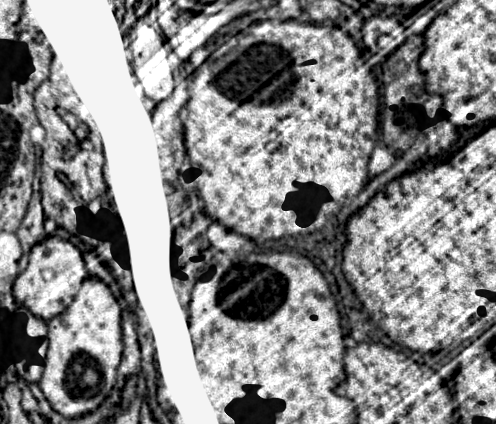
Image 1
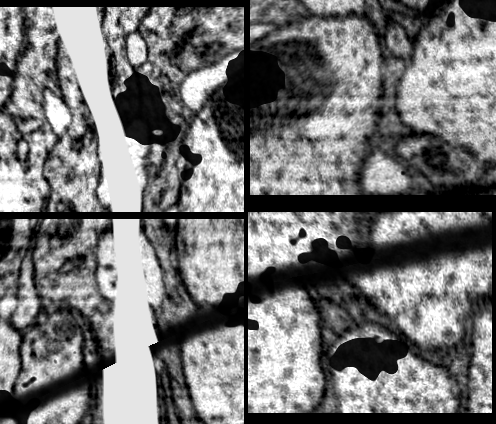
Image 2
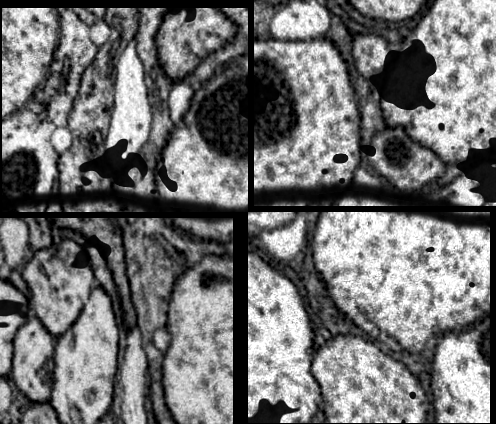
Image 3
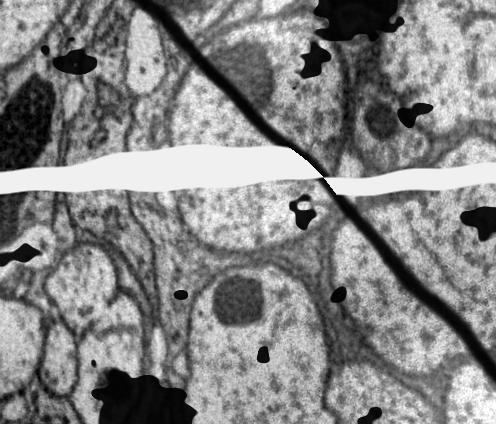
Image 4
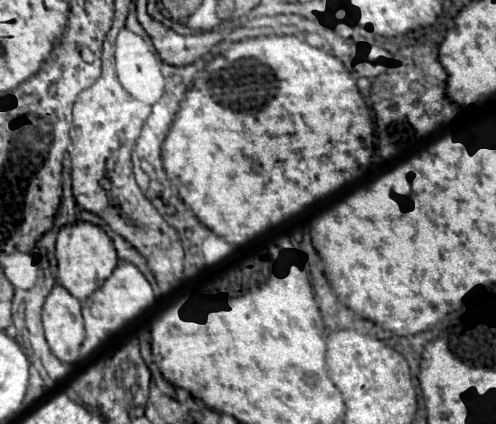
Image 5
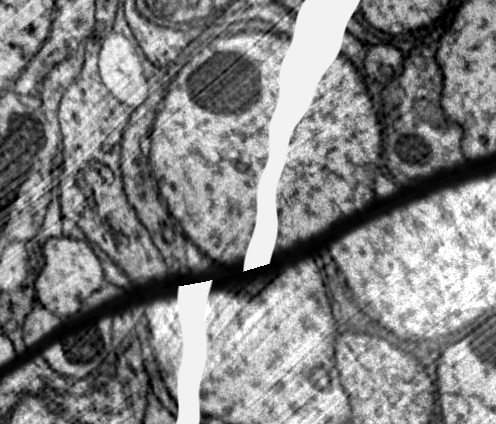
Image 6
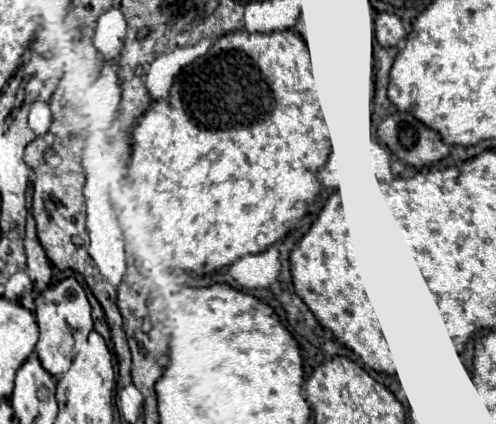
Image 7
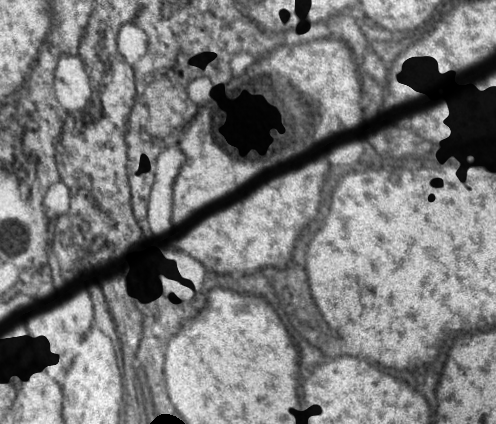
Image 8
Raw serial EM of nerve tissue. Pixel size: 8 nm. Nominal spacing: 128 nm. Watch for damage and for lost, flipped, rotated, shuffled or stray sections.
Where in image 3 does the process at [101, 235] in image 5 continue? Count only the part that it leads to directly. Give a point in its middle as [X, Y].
[60, 279]

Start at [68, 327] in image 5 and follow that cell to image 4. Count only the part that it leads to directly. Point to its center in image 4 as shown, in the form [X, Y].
[59, 365]

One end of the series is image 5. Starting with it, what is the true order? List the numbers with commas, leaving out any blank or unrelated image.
5, 6, 1, 4, 3, 7, 2, 8

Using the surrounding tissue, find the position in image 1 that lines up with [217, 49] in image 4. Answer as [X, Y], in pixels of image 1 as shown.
[244, 46]

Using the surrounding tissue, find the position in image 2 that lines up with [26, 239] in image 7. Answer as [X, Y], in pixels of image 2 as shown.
[27, 257]

